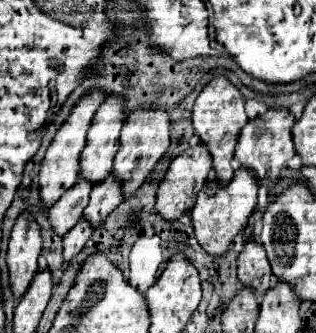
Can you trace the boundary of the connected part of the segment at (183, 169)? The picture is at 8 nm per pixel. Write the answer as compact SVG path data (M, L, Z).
M198 144L194 148L188 148L186 152L182 152L178 158L174 158L170 162L170 168L164 176L164 180L158 186L158 198L156 198L156 212L164 218L164 220L178 220L184 212L190 212L196 204L196 196L202 190L202 186L208 180L208 174L212 170L212 160L210 160L210 152L206 150L204 144Z

